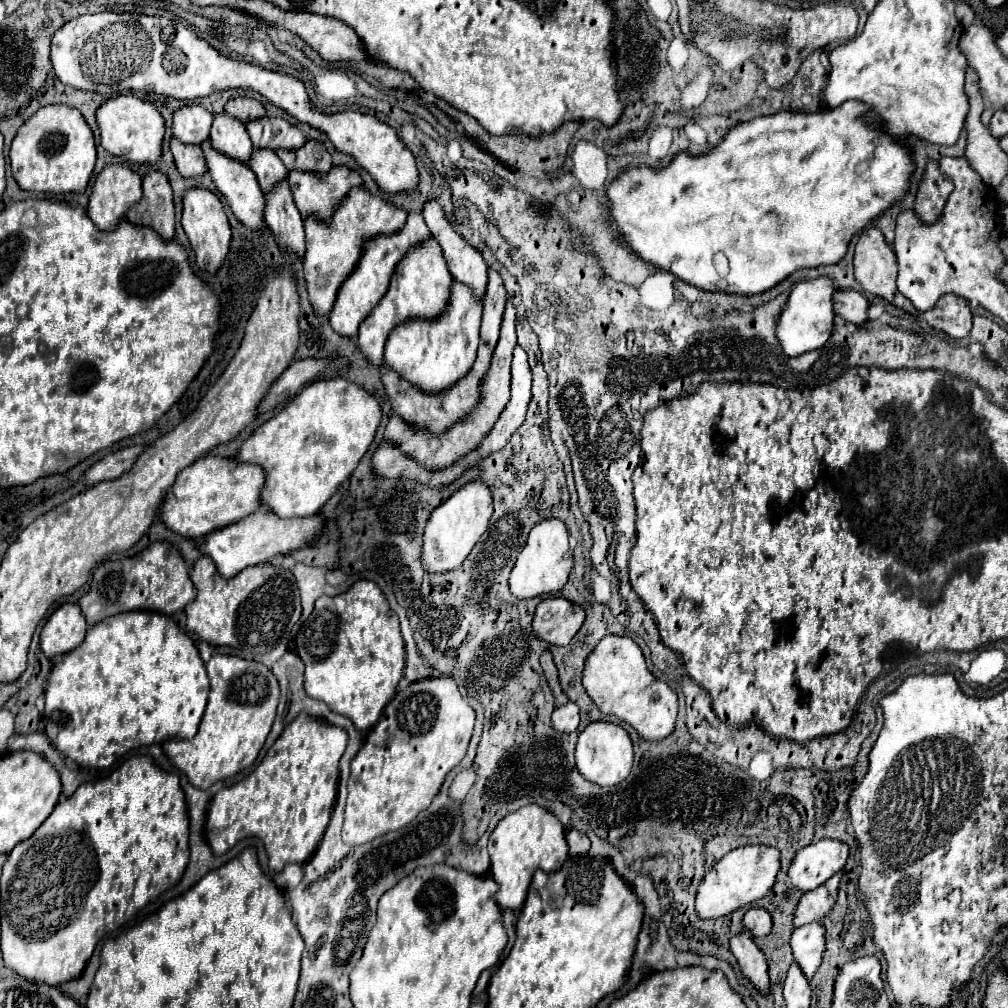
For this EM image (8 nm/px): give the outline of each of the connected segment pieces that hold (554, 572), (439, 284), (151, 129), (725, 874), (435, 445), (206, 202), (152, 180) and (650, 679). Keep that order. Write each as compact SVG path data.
M554 518L542 520L530 530L528 542L514 562L514 568L510 572L510 592L516 598L526 598L526 600L536 598L540 594L558 592L568 582L570 570L572 570L572 550L566 524Z
M428 240L428 244L412 248L406 258L398 264L398 270L390 282L390 288L386 296L380 300L380 304L366 316L366 320L360 324L358 334L358 346L368 362L382 368L384 366L384 344L388 334L400 326L400 322L406 322L408 318L428 318L436 320L440 314L448 308L448 296L452 288L452 274L448 272L448 266L444 262L442 250L436 240Z
M132 94L112 98L104 102L98 112L98 126L100 126L100 140L102 146L114 154L120 156L132 164L156 164L162 158L162 142L164 142L164 118L160 110L146 100L140 100Z
M740 846L728 852L722 860L714 864L714 868L704 876L696 894L696 914L704 920L714 920L728 916L730 912L760 900L774 886L776 874L780 870L778 850L770 846Z
M508 300L506 312L504 312L504 320L502 320L502 330L500 330L500 340L498 346L494 350L494 358L492 358L492 366L484 378L484 386L482 386L482 404L468 414L466 418L462 418L458 424L454 424L446 434L442 436L430 436L426 432L420 432L418 428L412 428L410 424L406 424L404 420L400 420L400 416L392 414L386 430L384 430L384 440L396 444L406 456L414 458L422 468L434 472L434 470L442 470L452 466L454 462L458 462L462 456L466 456L468 452L476 450L480 446L480 442L484 440L484 434L488 434L496 420L500 418L500 412L506 408L508 400L510 400L510 364L512 364L512 352L516 348L516 328L514 328L514 320L516 320L516 308L512 306L512 302Z
M202 188L188 190L184 194L182 226L192 244L192 250L196 254L196 266L204 272L216 274L224 264L224 256L228 256L228 248L230 248L230 240L232 240L232 230L230 230L230 224L224 214L220 198L210 190L202 190Z
M150 172L144 176L144 200L152 216L150 228L156 230L162 240L172 240L176 234L174 226L174 194L168 178L162 172Z
M608 634L590 652L584 664L582 686L592 702L604 714L614 714L634 726L644 740L662 740L674 730L678 714L676 692L644 668L644 654L640 646L628 636Z

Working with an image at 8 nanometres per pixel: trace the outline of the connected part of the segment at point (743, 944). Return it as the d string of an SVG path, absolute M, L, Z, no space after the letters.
M742 932L738 936L732 936L730 940L730 950L736 956L742 974L762 992L770 994L770 976L768 976L768 966L766 958L760 952L760 948L754 944L750 932Z

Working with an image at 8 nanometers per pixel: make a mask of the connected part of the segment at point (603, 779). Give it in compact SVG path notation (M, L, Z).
M590 722L578 736L576 766L578 766L580 774L588 782L594 782L598 786L620 784L630 774L632 760L634 760L632 740L630 740L628 732L618 724L612 724L612 722Z

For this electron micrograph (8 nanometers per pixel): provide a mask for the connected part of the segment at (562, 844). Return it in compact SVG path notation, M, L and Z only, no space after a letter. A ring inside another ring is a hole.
M530 804L516 812L510 812L508 816L504 816L498 822L498 826L490 834L488 852L490 852L492 878L500 886L494 900L500 908L518 912L524 906L528 884L532 882L536 868L556 872L562 868L564 860L568 860L566 832L564 832L564 826L560 824L560 820L552 812L548 812L536 804Z

